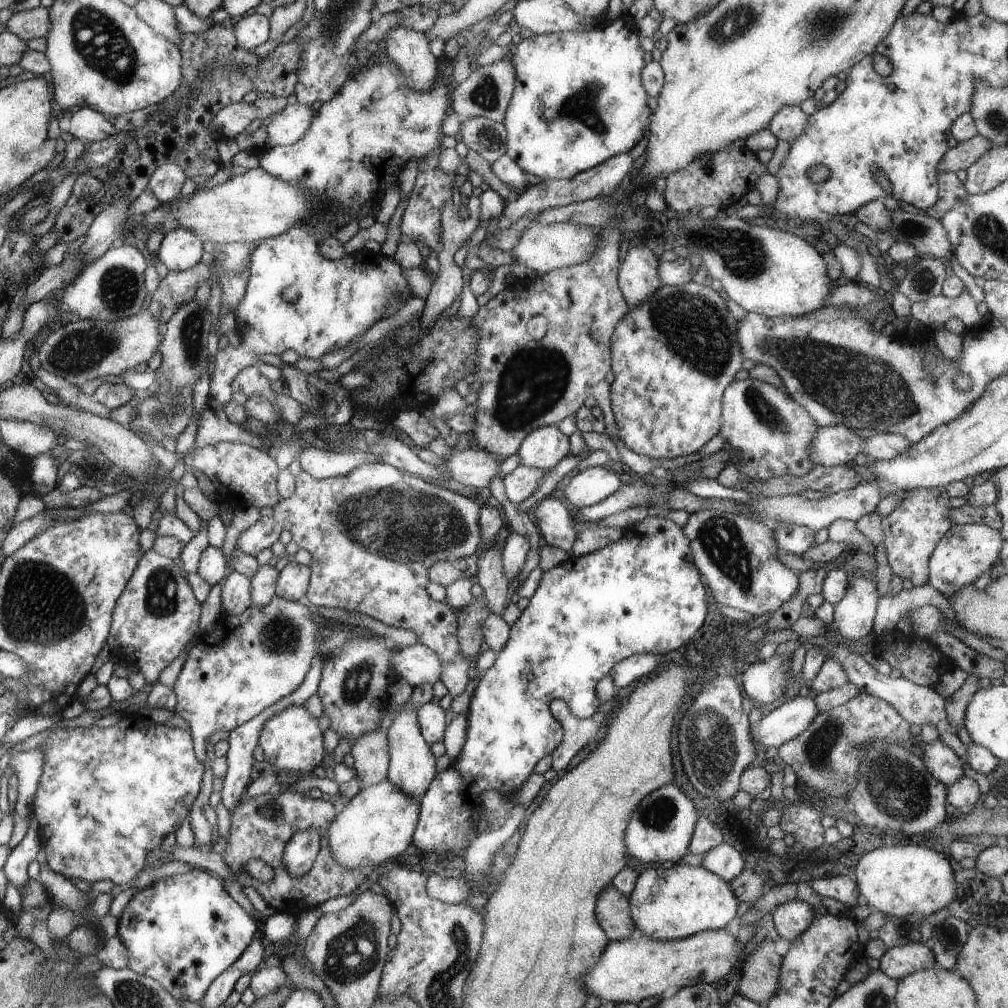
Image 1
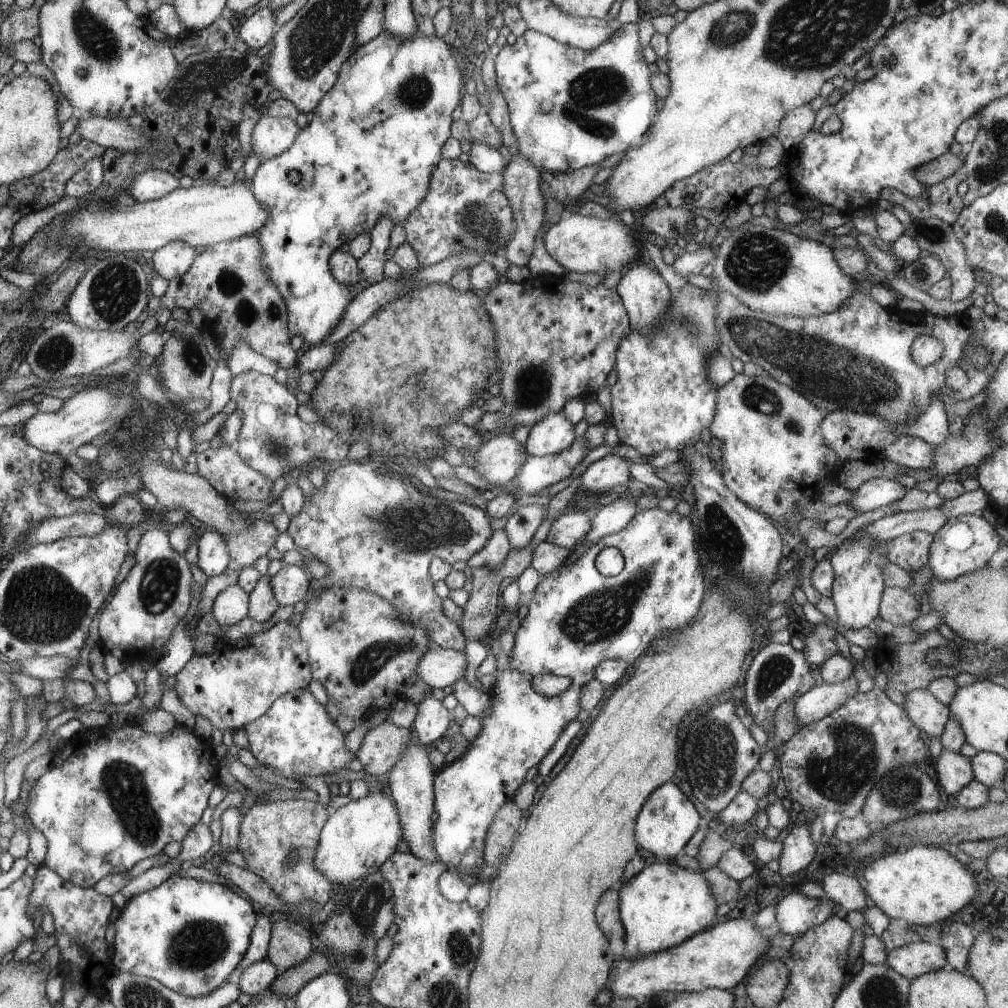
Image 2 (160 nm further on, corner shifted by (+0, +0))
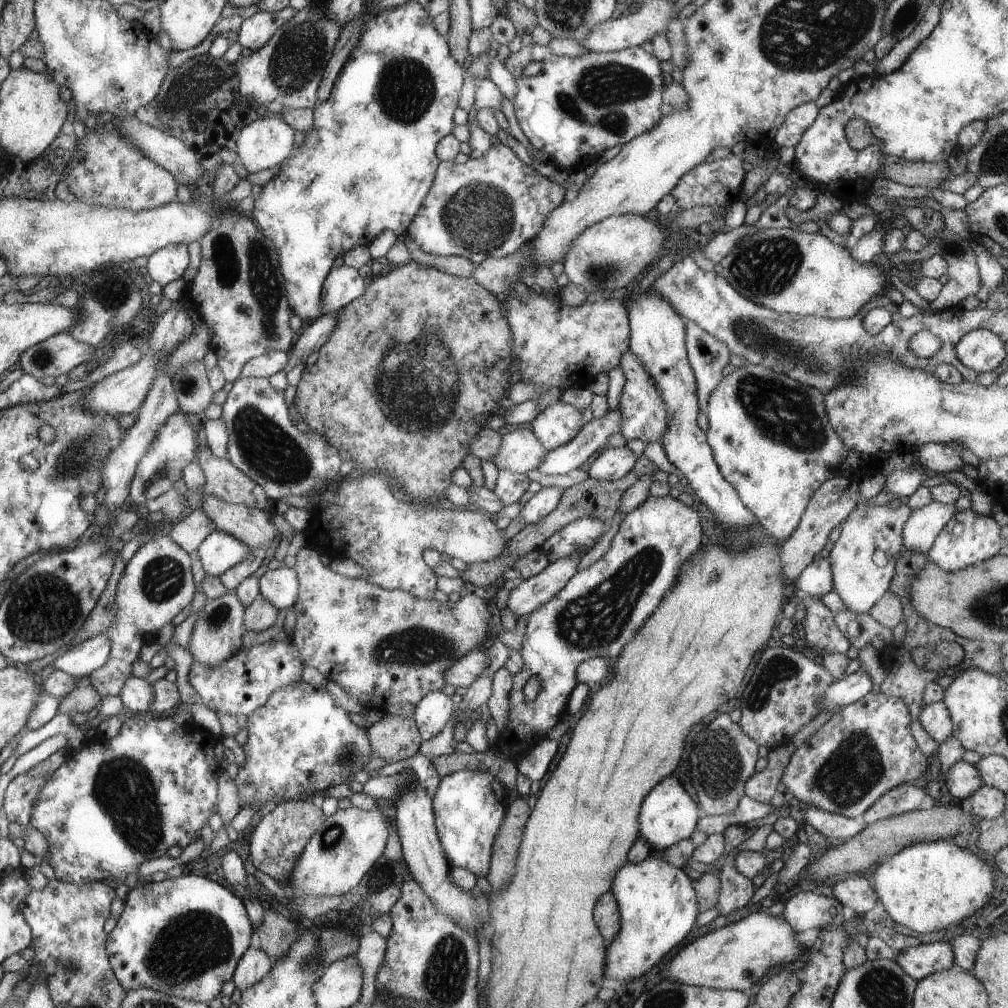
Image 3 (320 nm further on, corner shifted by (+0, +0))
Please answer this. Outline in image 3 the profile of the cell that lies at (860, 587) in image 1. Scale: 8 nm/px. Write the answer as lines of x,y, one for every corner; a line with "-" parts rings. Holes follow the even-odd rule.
863,500
840,525
839,537
835,540
828,559
832,565
833,590
846,603
852,613
867,613
889,590
891,580
895,575
895,566
900,553
904,551
902,531
912,509
908,505
893,508
889,504
878,505

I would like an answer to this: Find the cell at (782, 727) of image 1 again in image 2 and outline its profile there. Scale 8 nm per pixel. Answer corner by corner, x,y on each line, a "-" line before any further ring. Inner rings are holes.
853,675
840,684
824,682
821,686
814,686
809,692
795,700
794,717
797,718
798,726
804,728
822,720
830,712
838,710
848,698
855,696
858,690
858,682

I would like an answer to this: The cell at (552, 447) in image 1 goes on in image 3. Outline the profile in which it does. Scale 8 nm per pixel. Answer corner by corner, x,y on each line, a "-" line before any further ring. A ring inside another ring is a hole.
559,399
556,404
547,406
536,415
532,421
532,432
549,451
568,444
585,423
580,409

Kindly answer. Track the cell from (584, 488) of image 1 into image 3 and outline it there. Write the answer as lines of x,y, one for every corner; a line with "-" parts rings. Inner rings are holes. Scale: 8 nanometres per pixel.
628,445
623,447
605,446
589,469
589,476
603,481
615,481
626,476
636,464
638,458

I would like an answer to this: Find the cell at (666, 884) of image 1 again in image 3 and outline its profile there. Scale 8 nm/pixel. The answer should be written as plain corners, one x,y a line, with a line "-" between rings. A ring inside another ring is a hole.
646,857
638,864
627,861
615,874
611,893
621,918
619,933
606,949
604,978
634,982
656,970
657,964
696,927
699,904
692,880
663,858

